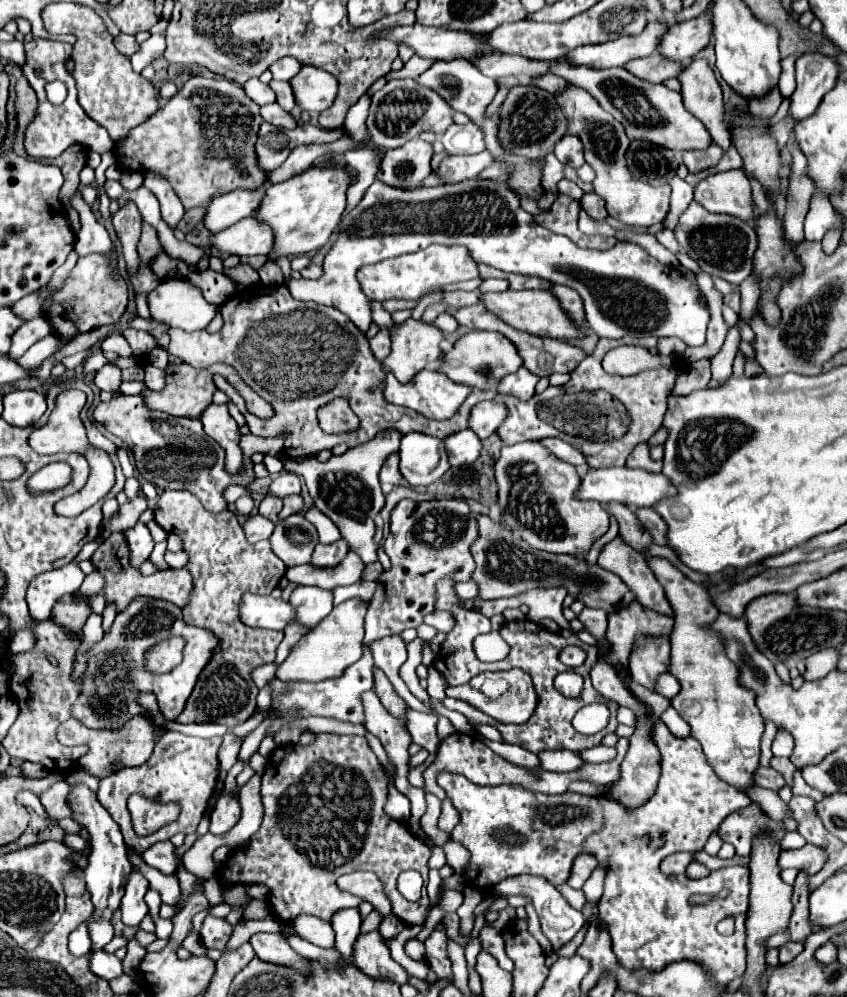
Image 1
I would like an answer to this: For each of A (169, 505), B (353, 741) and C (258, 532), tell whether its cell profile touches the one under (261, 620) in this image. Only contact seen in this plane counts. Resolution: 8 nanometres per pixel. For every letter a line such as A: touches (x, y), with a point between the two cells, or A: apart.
A: touches (252, 626)
B: apart
C: apart

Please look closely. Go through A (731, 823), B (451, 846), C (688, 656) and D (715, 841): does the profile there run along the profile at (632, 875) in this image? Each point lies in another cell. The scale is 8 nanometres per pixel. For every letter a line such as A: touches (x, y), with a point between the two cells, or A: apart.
A: touches (733, 813)
B: touches (466, 849)
C: touches (712, 766)
D: touches (708, 837)

